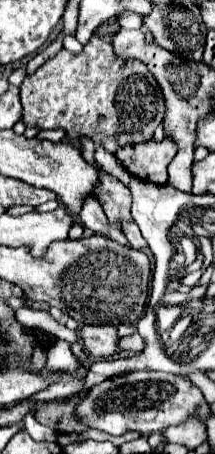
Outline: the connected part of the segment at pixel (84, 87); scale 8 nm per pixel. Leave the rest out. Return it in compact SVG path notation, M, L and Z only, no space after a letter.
M92 35L78 55L60 49L50 61L46 61L34 75L24 77L20 85L22 121L34 129L64 129L66 137L78 141L82 137L100 143L108 153L116 153L128 143L146 143L154 137L154 131L164 121L166 103L158 81L148 67L138 59L118 59L112 51L110 39Z

